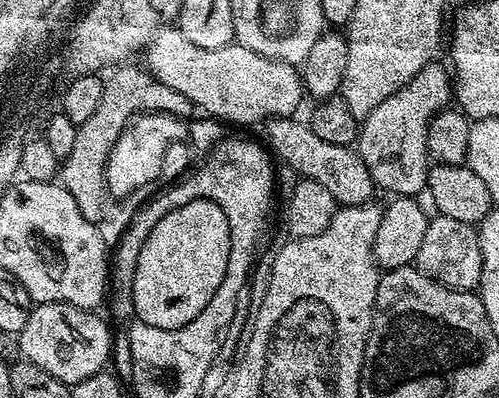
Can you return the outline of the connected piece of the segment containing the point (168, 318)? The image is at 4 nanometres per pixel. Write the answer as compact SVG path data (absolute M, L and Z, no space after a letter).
M197 198L164 216L148 232L140 260L134 262L134 312L145 324L164 329L178 329L196 316L216 296L220 280L228 268L230 229L228 216L215 202Z

